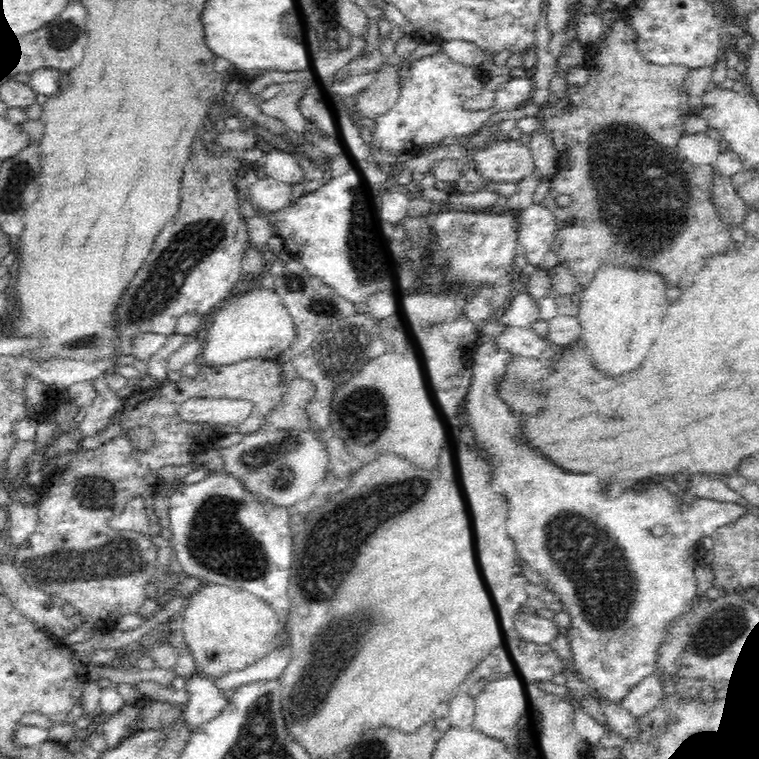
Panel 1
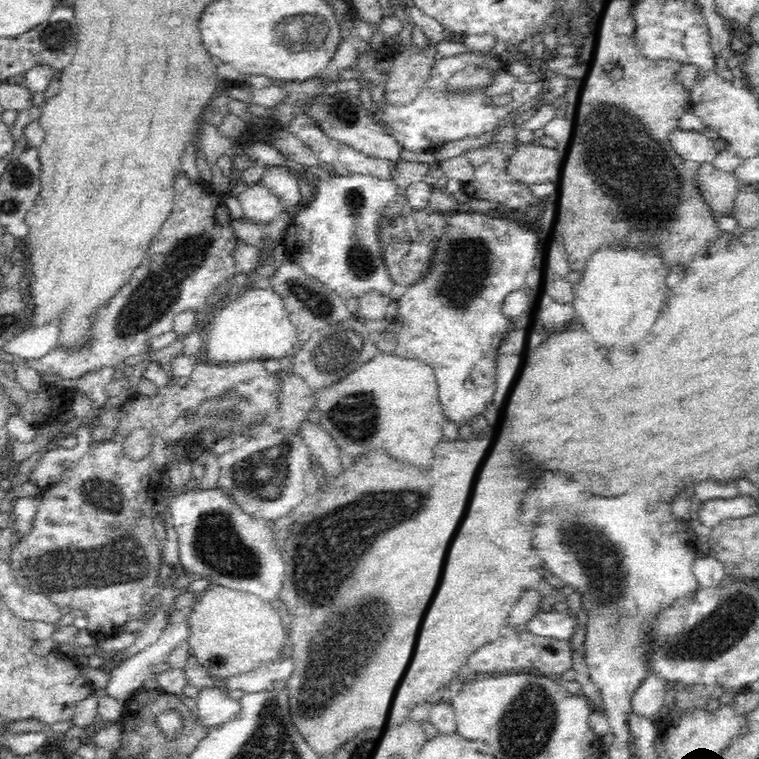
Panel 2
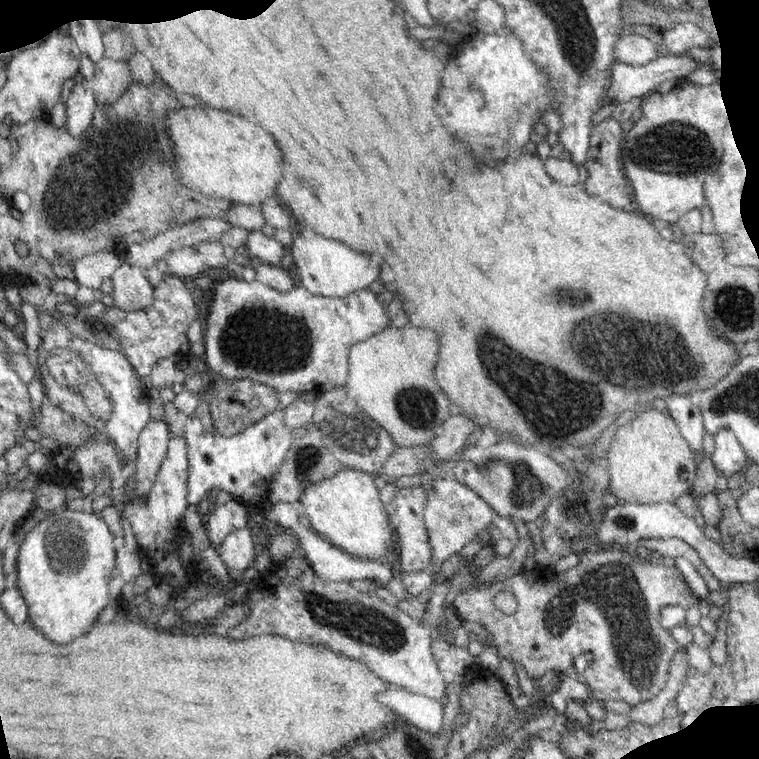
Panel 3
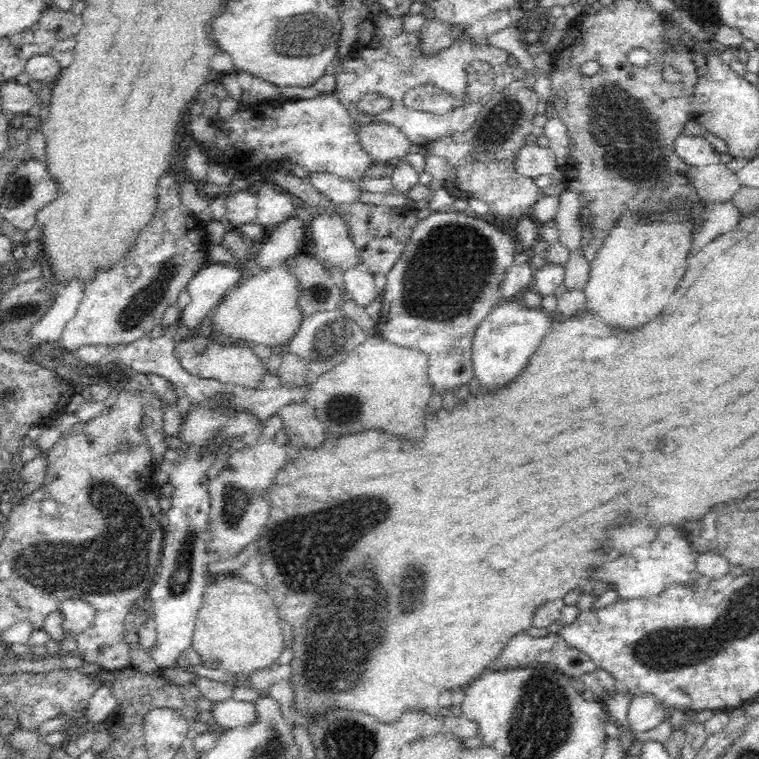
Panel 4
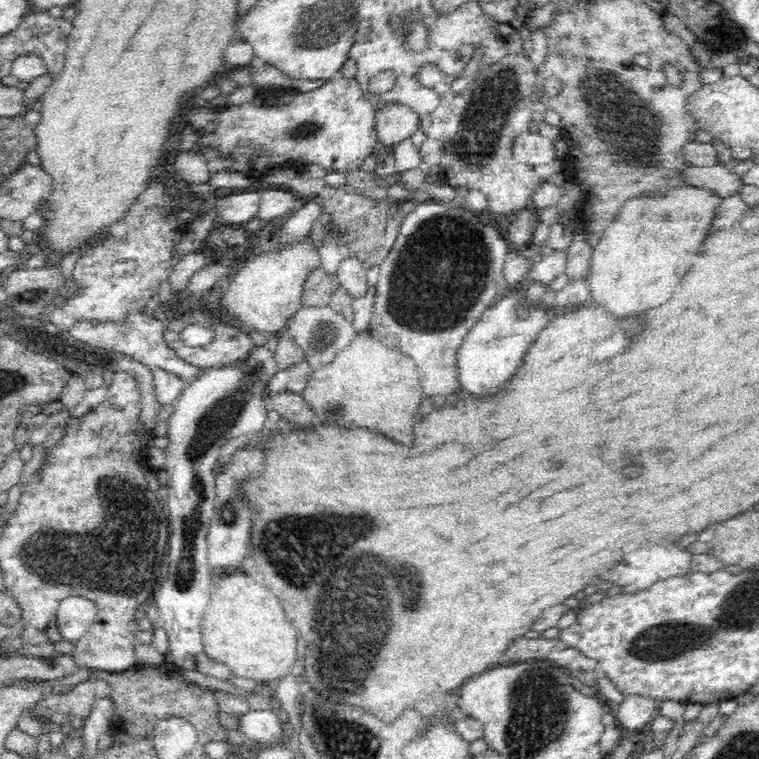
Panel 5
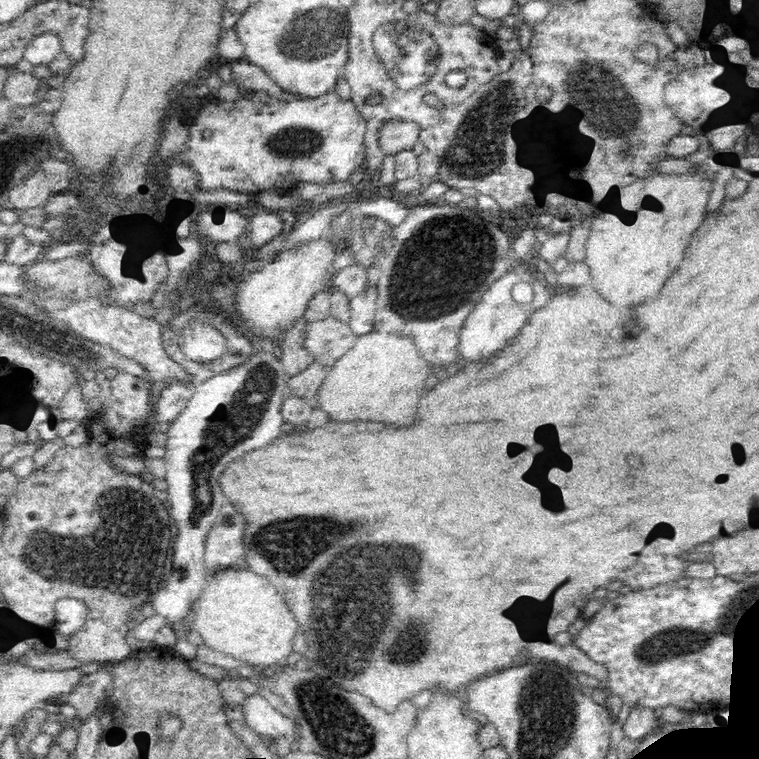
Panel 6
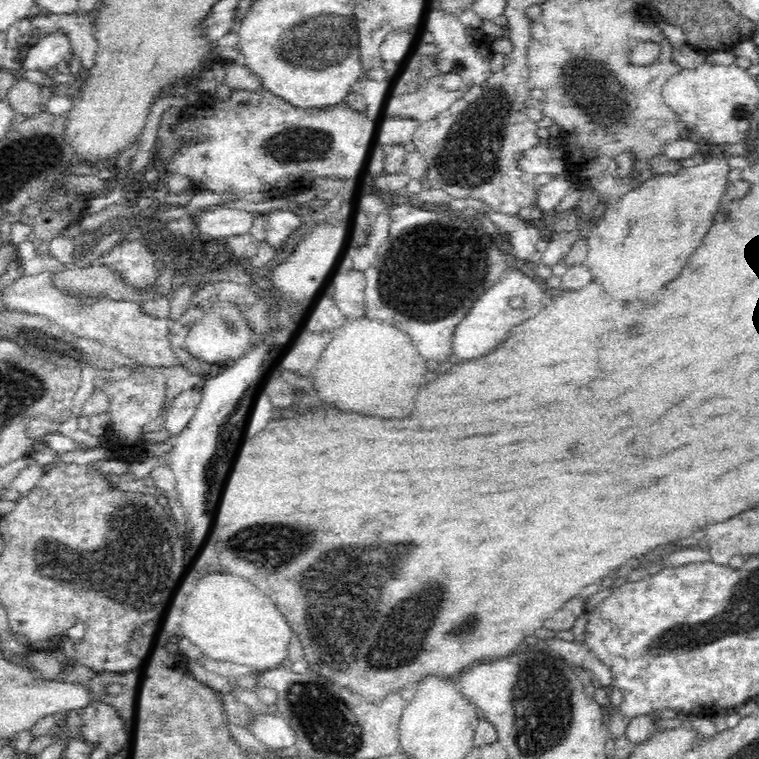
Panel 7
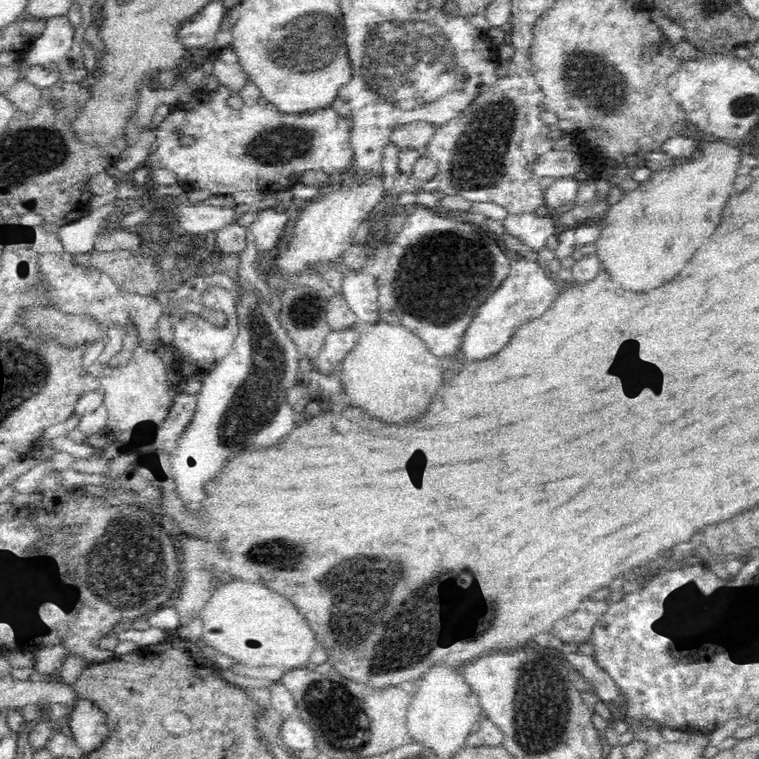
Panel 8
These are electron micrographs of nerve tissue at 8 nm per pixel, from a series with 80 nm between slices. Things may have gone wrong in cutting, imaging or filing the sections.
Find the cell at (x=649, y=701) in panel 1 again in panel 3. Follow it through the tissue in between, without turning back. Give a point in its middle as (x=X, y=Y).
(x=633, y=49)

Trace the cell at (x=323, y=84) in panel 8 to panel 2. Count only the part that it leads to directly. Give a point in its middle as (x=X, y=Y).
(x=287, y=31)

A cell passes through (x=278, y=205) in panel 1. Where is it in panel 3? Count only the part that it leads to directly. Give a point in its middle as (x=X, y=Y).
(x=239, y=549)

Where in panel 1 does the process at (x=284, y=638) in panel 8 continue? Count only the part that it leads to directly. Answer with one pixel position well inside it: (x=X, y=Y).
(x=228, y=629)

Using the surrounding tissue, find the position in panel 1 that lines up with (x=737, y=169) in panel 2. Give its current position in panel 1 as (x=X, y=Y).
(x=741, y=172)

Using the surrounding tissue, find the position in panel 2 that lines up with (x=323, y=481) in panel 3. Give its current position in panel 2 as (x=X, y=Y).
(x=294, y=309)

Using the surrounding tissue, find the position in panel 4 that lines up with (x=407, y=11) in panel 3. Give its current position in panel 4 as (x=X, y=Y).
(x=734, y=496)

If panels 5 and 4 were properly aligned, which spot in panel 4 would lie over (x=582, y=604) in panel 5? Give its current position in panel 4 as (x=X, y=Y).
(x=587, y=601)

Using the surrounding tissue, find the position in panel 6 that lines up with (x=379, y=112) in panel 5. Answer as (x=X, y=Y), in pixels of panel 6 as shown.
(x=373, y=128)

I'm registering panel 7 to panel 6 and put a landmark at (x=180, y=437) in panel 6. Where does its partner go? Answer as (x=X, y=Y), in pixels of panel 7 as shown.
(x=188, y=443)

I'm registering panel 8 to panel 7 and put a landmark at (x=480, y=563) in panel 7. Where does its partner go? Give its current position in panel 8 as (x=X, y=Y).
(x=489, y=567)

